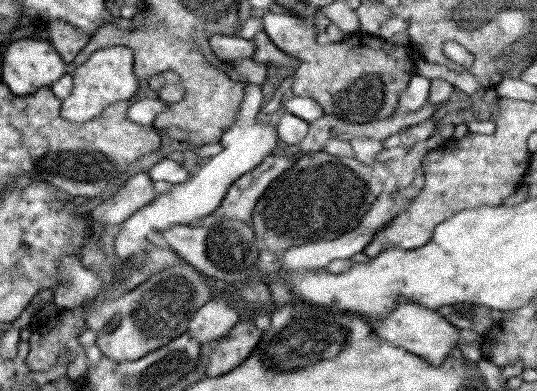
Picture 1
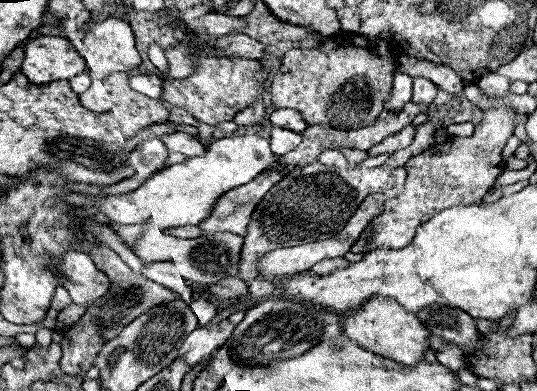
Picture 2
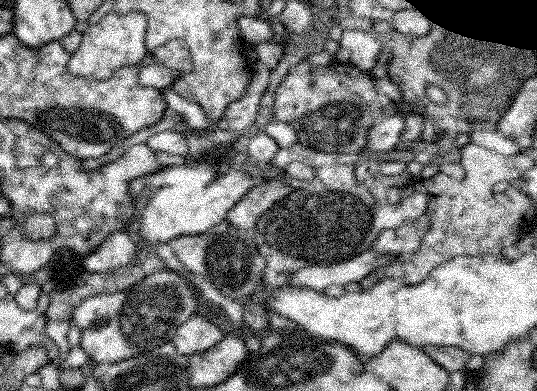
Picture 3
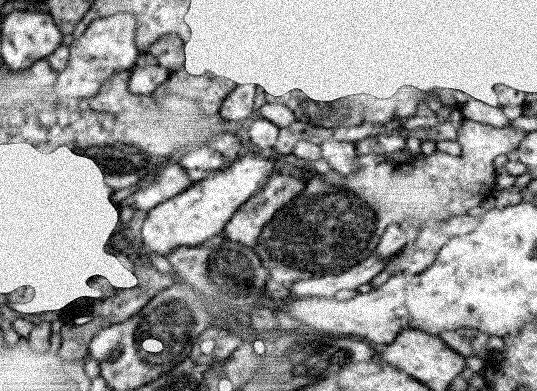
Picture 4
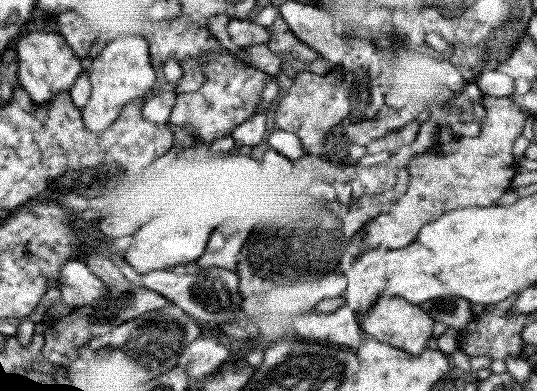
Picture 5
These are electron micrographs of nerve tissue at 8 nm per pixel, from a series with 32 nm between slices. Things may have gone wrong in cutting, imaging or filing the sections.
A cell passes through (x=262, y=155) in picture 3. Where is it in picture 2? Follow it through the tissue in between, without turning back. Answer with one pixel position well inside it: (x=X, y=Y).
(x=283, y=142)

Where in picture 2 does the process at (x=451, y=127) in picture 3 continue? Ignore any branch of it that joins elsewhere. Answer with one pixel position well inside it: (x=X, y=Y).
(x=487, y=16)

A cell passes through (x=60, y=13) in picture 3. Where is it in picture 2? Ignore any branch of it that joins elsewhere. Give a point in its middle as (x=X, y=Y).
(x=51, y=59)

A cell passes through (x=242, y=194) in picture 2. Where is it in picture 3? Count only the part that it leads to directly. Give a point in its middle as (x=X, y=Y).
(x=244, y=214)

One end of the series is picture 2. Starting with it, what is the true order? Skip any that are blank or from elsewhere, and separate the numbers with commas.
2, 5, 1, 4, 3

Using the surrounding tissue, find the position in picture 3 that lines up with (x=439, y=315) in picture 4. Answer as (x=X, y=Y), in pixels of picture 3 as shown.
(x=427, y=330)

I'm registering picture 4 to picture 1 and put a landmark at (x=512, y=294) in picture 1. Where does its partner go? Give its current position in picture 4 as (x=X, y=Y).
(x=515, y=318)

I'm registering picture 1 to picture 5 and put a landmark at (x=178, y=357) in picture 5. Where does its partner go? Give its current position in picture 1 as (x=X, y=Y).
(x=191, y=320)

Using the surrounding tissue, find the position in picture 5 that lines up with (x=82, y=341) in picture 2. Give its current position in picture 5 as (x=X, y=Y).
(x=70, y=333)

